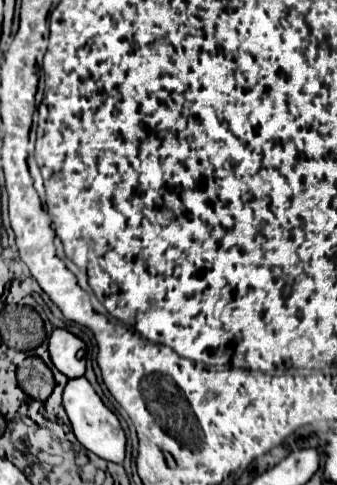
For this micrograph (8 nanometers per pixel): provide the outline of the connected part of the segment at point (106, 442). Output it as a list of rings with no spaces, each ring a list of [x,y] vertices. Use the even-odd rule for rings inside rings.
[[[80,376],[80,378],[72,378],[68,380],[66,388],[64,388],[64,396],[62,396],[62,404],[64,410],[72,422],[72,430],[78,438],[78,442],[94,452],[96,456],[110,460],[110,462],[122,462],[124,460],[124,452],[126,452],[126,436],[124,430],[120,426],[120,420],[116,418],[114,412],[110,412],[104,402],[100,400],[100,396],[96,394],[96,390],[92,388],[92,384]]]

